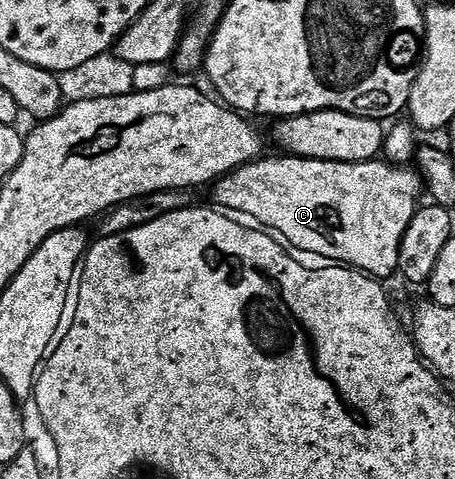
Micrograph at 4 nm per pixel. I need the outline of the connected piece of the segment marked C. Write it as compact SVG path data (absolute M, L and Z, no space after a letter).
M262 156L218 178L211 186L212 205L254 218L249 220L280 236L294 251L318 254L325 258L321 260L344 264L378 280L396 275L403 232L417 215L421 194L423 198L420 173L384 160L328 162L280 157Z

